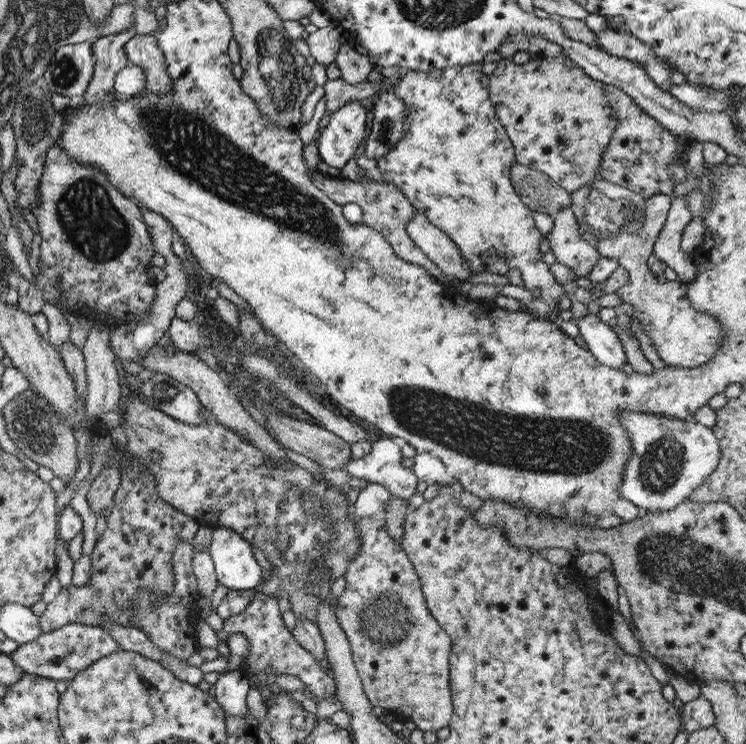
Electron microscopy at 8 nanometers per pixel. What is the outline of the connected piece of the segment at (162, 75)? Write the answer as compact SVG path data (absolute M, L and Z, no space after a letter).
M153 34L133 35L125 42L124 53L128 64L142 68L146 80L145 89L157 94L170 91L165 61Z

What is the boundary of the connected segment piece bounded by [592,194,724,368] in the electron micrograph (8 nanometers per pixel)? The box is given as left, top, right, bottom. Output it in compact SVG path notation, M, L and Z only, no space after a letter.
M654 194L644 200L645 209L641 221L627 222L624 232L607 235L606 238L593 238L592 242L600 256L617 261L621 269L627 270L627 282L615 295L634 306L630 318L637 318L639 326L651 339L659 358L669 366L696 368L711 360L724 338L720 322L709 313L703 313L691 306L685 296L685 290L678 280L659 284L655 275L647 268L646 259L652 254L652 248L659 231L665 223L670 206L669 195Z

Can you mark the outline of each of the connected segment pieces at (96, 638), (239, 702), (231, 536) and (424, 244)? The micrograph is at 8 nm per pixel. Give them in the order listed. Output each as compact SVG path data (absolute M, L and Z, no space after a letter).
M71 623L63 625L55 631L43 633L35 641L19 646L10 655L10 658L24 673L33 673L55 682L69 682L77 673L81 673L93 662L117 652L120 652L117 642L101 628Z
M238 670L222 671L217 682L212 686L213 700L222 708L225 715L241 716L248 711L245 699L248 680Z
M216 527L206 550L211 557L216 581L228 590L247 590L263 579L250 543L231 527Z
M414 213L405 223L405 230L413 244L441 271L447 278L464 281L471 276L471 269L466 265L466 259L449 240L449 237L436 226L433 226L425 216Z

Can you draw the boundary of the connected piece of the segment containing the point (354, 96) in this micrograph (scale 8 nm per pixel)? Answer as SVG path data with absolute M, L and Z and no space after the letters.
M340 78L335 80L327 79L322 86L325 98L325 110L331 115L338 108L353 100L362 100L371 96L374 92L378 92L379 87L382 85L381 80L371 82L364 80L357 84L347 84Z

